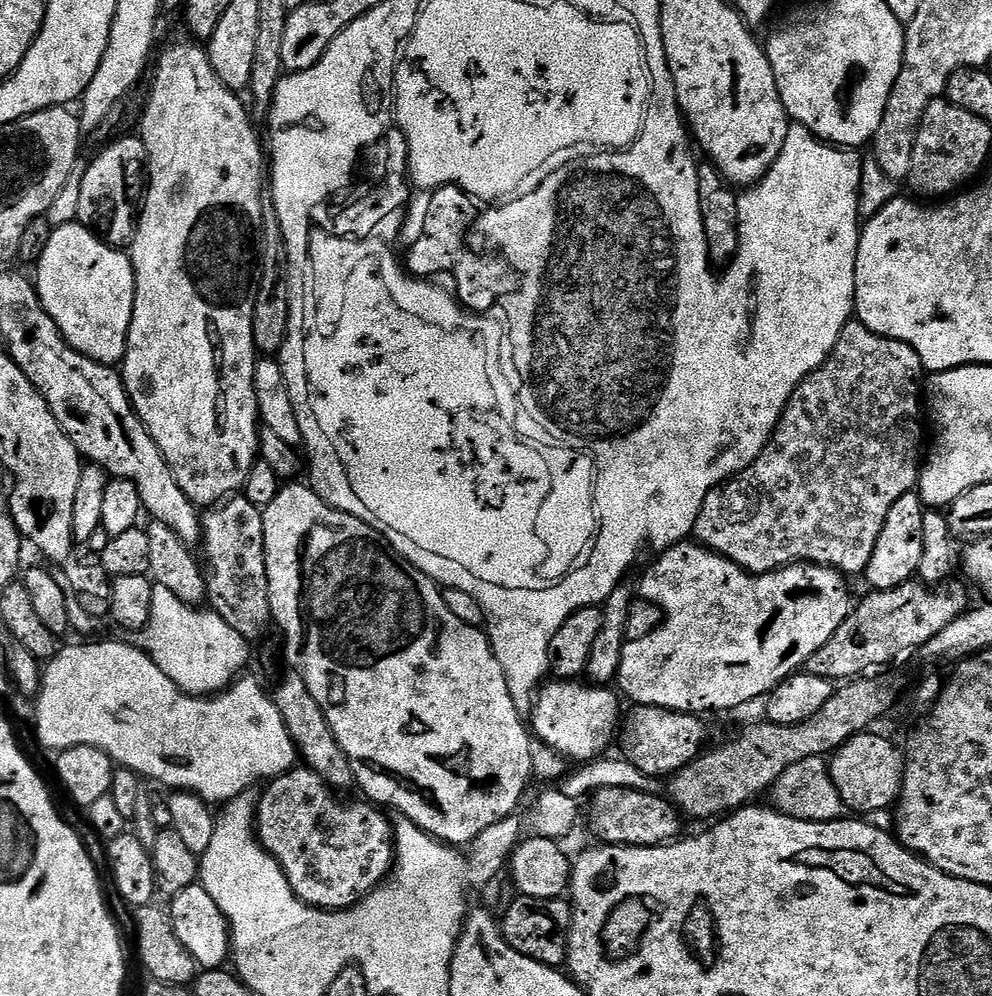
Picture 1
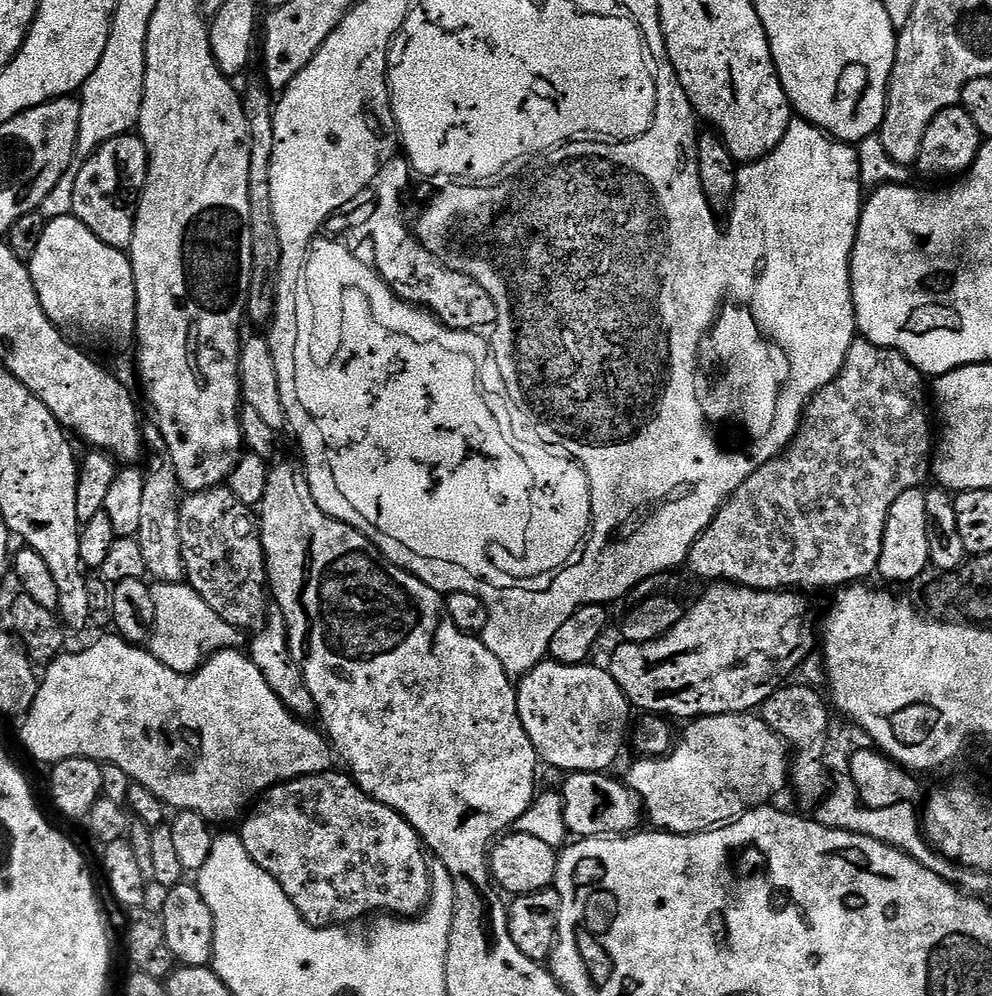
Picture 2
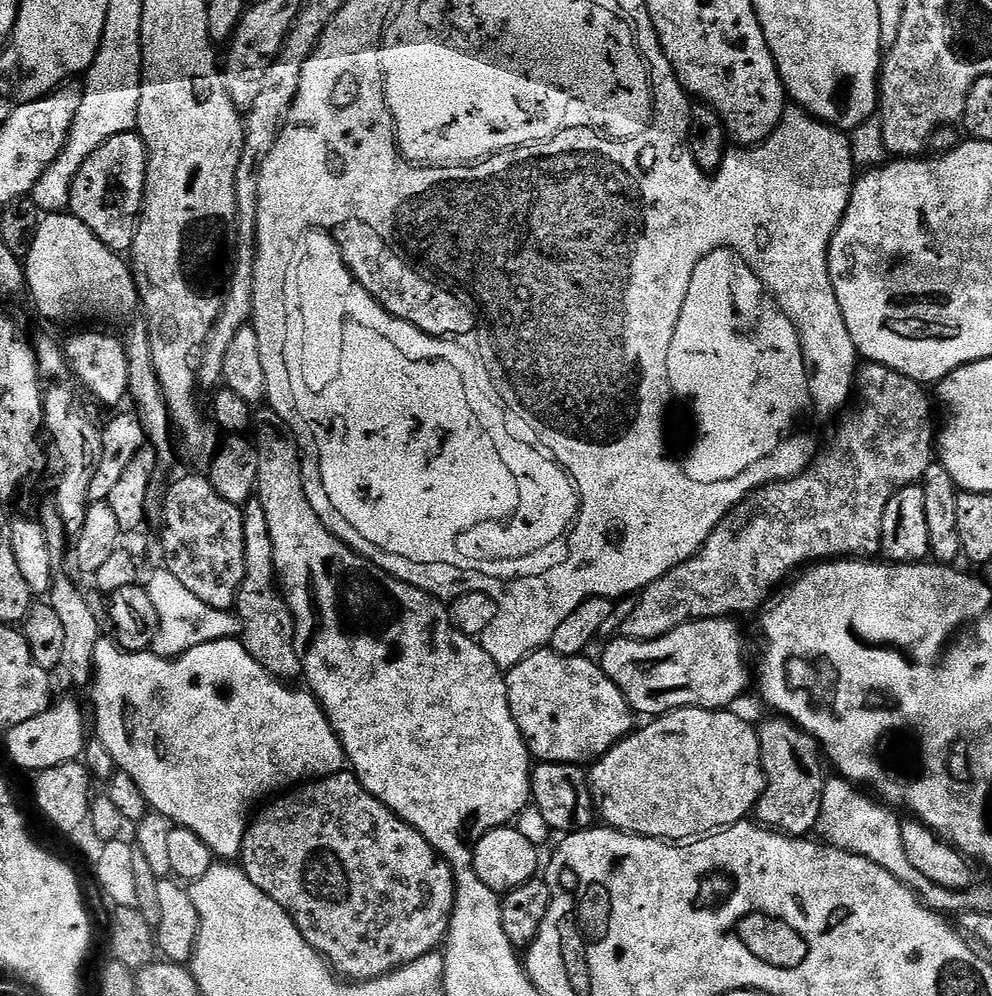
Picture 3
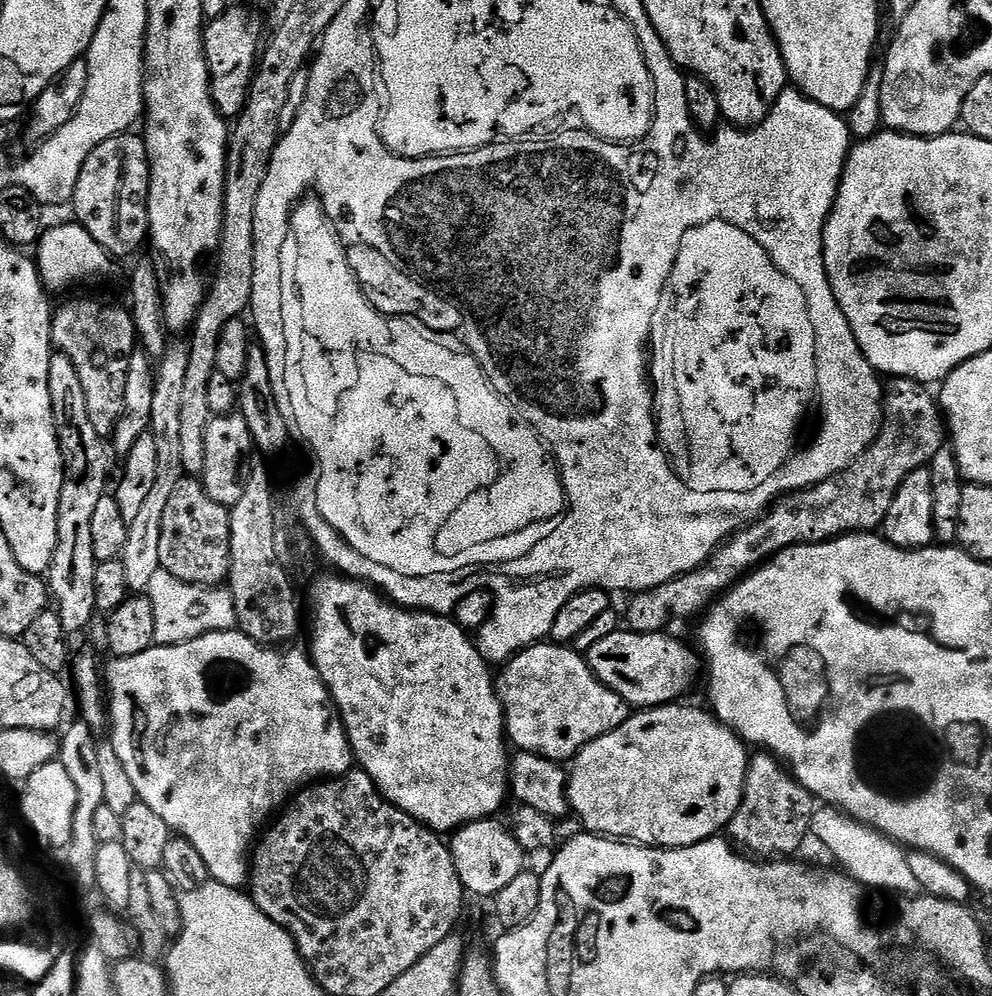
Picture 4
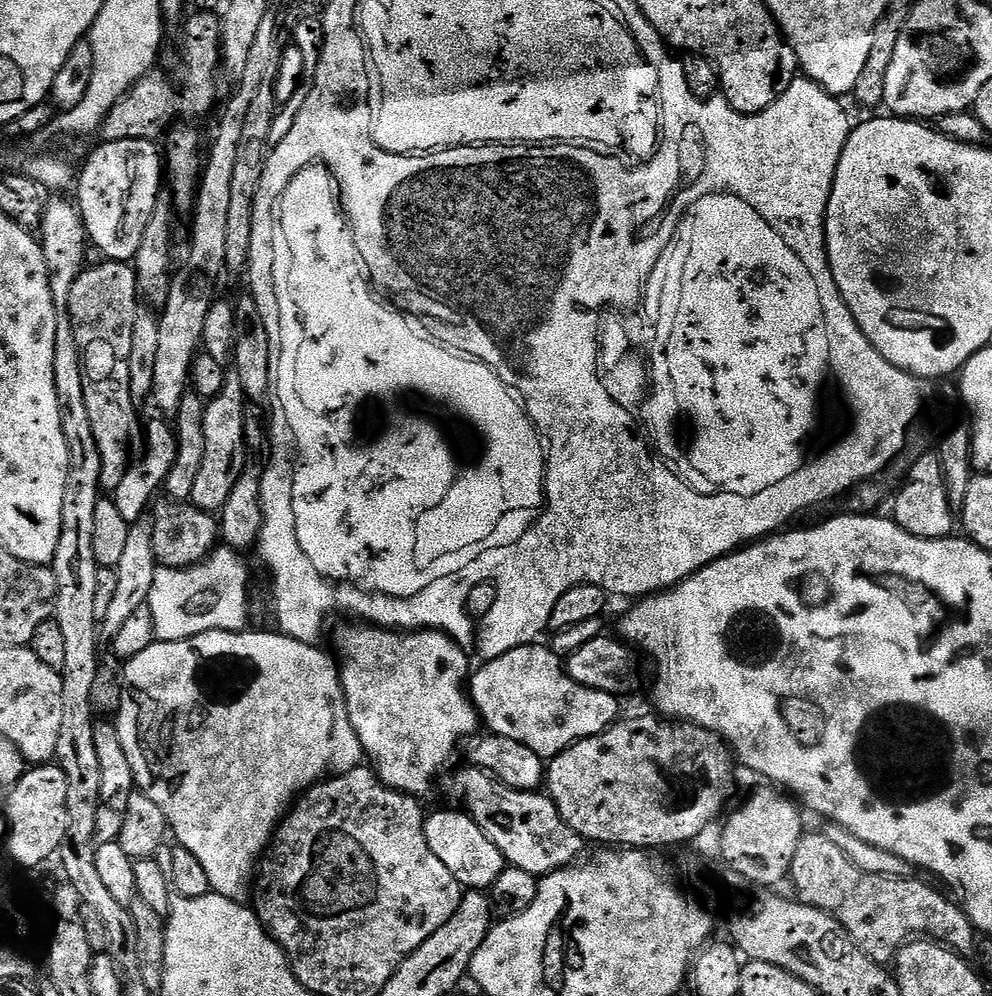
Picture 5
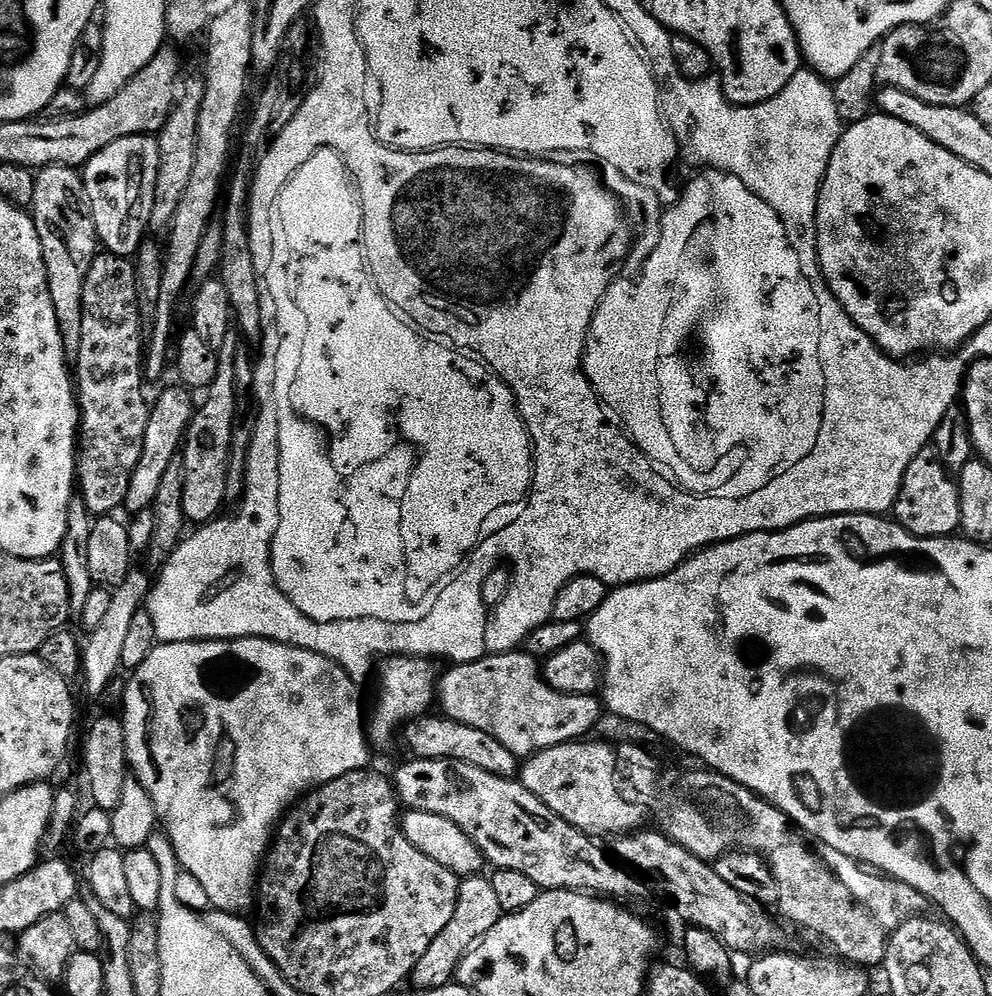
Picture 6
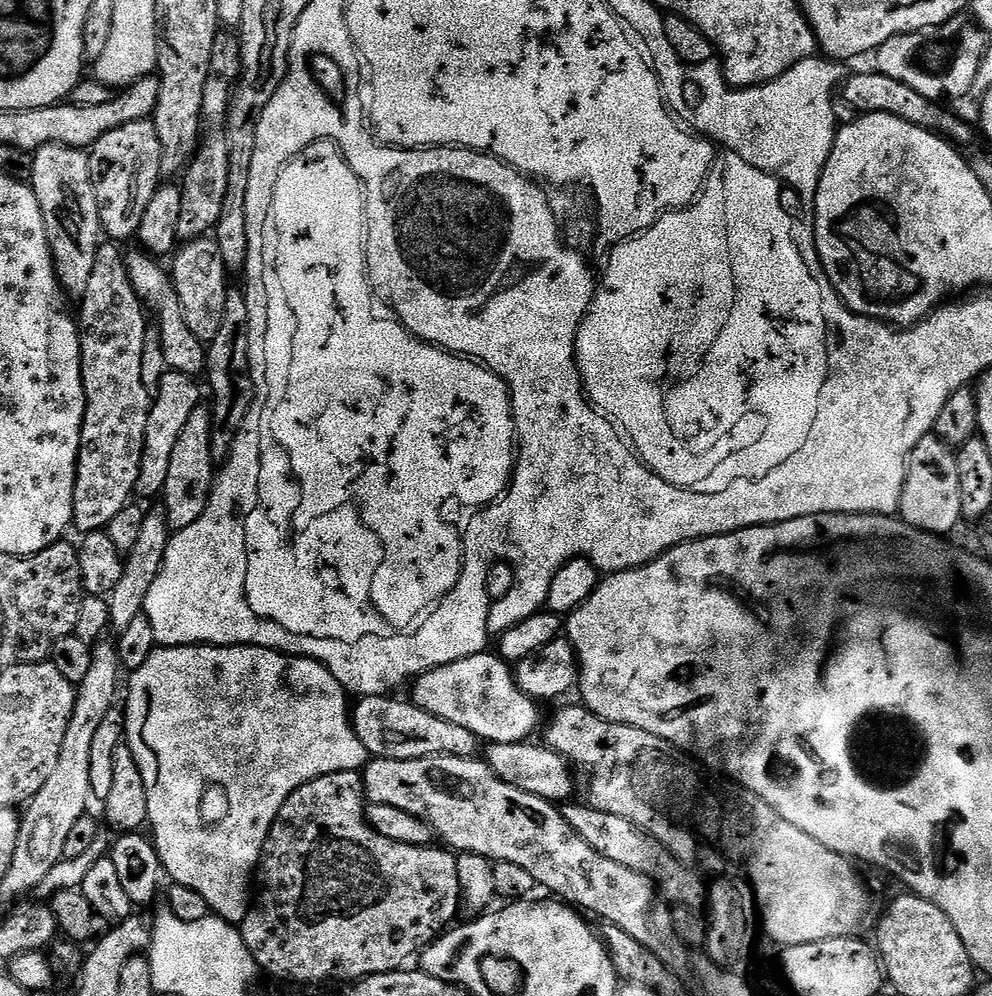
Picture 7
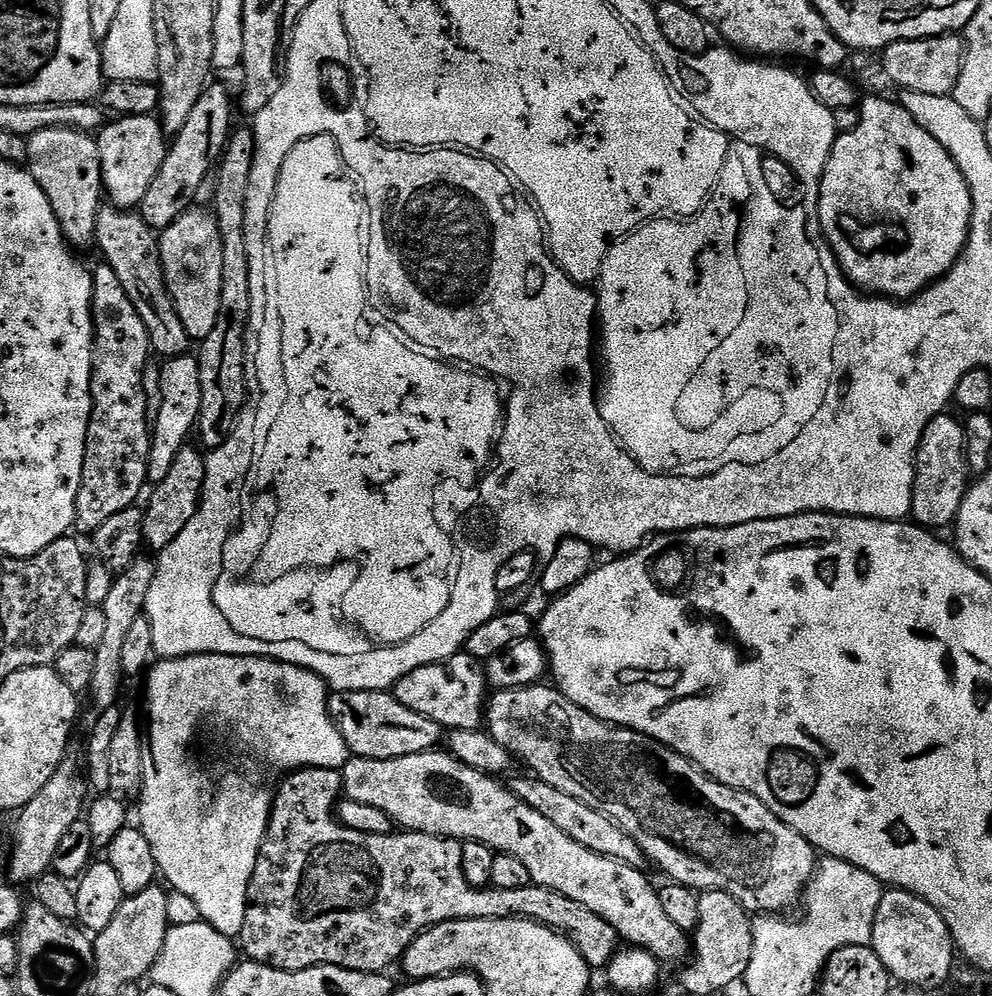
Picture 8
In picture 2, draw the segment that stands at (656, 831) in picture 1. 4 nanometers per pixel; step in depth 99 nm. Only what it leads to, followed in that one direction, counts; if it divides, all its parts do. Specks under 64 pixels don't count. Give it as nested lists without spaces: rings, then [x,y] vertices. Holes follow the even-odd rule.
[[[569,772],[559,789],[564,804],[564,821],[569,833],[576,838],[589,836],[623,836],[641,827],[642,805],[627,783],[611,780],[602,772]]]

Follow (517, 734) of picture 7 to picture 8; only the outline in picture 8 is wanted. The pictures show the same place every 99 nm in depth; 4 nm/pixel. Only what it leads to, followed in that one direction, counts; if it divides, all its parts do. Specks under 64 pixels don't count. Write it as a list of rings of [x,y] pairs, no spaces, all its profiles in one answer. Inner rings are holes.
[[[464,650],[457,652],[448,660],[443,660],[441,664],[410,670],[410,674],[406,674],[406,678],[402,678],[394,686],[394,695],[398,702],[438,722],[444,730],[479,729],[486,716],[486,697],[489,692],[490,685],[481,661],[468,655]]]

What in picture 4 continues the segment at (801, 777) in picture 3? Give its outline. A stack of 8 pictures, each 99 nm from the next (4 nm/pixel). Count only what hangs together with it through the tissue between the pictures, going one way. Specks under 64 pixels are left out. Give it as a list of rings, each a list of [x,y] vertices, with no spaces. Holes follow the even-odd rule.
[[[761,751],[759,755],[748,761],[744,798],[726,832],[733,845],[749,848],[744,850],[757,857],[788,858],[803,846],[804,839],[809,839],[818,801],[772,753]]]

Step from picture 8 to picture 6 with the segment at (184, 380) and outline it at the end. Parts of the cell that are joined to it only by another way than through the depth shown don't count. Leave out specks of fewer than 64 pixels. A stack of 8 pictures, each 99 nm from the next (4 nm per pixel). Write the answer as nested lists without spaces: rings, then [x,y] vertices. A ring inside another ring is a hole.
[[[183,386],[168,388],[151,405],[146,426],[146,442],[142,446],[142,458],[138,458],[138,466],[130,478],[130,490],[126,490],[124,508],[129,513],[151,509],[154,497],[158,494],[158,485],[170,466],[177,463],[184,438],[188,435],[188,427],[194,411],[193,393]]]

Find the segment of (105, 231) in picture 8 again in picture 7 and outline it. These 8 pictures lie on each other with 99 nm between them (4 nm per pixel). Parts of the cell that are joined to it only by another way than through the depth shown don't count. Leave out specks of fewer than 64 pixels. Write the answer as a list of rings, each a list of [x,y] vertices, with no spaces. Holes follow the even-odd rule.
[[[135,250],[128,252],[124,257],[124,265],[130,274],[130,282],[134,286],[134,294],[138,294],[140,303],[144,305],[149,313],[156,315],[155,323],[161,332],[162,353],[165,366],[169,372],[186,374],[196,378],[208,367],[208,349],[205,341],[199,340],[192,333],[190,326],[186,326],[186,318],[182,315],[182,302],[178,302],[176,287],[172,284],[169,269],[164,268],[159,259],[151,256],[146,251]]]

